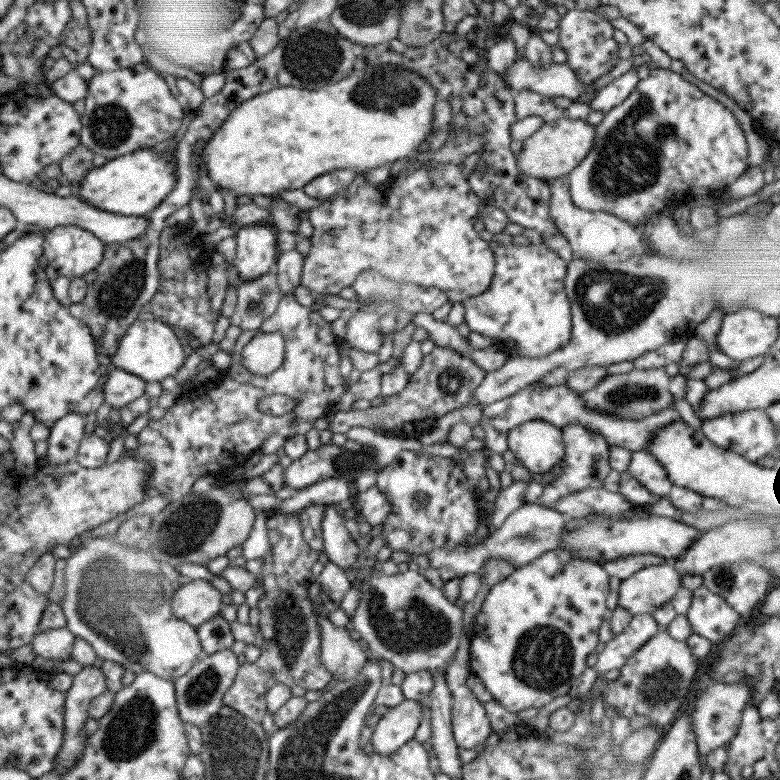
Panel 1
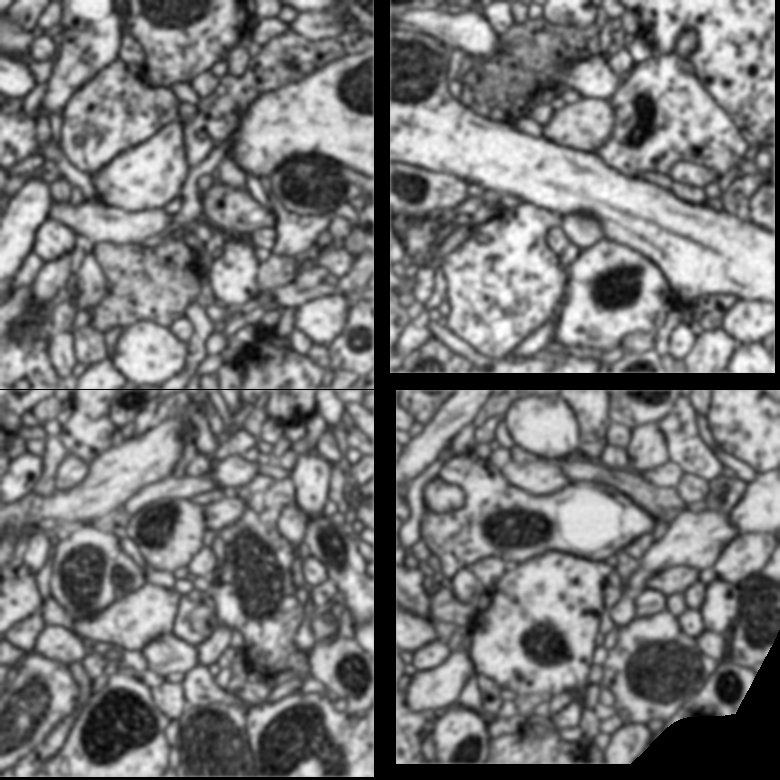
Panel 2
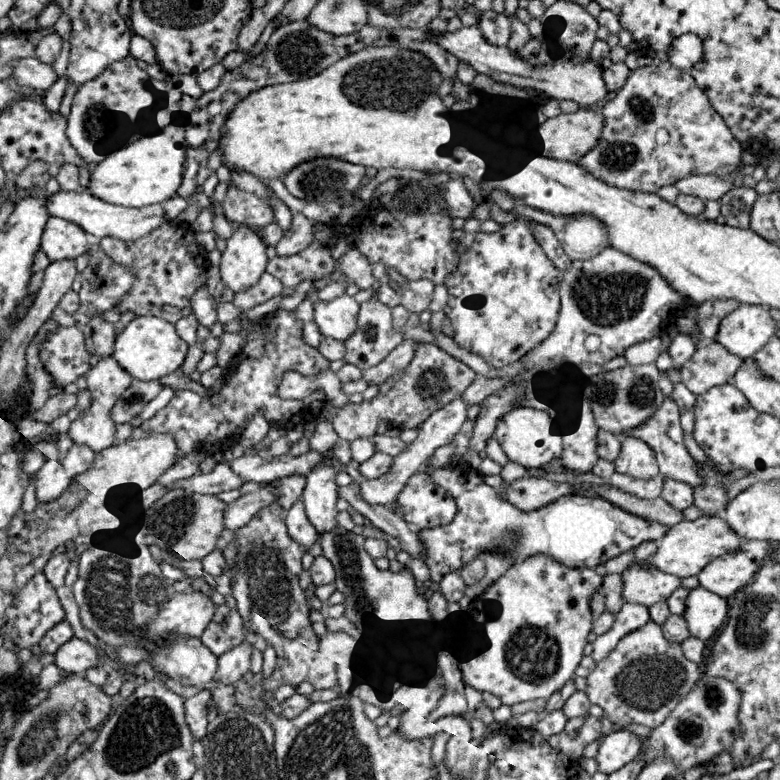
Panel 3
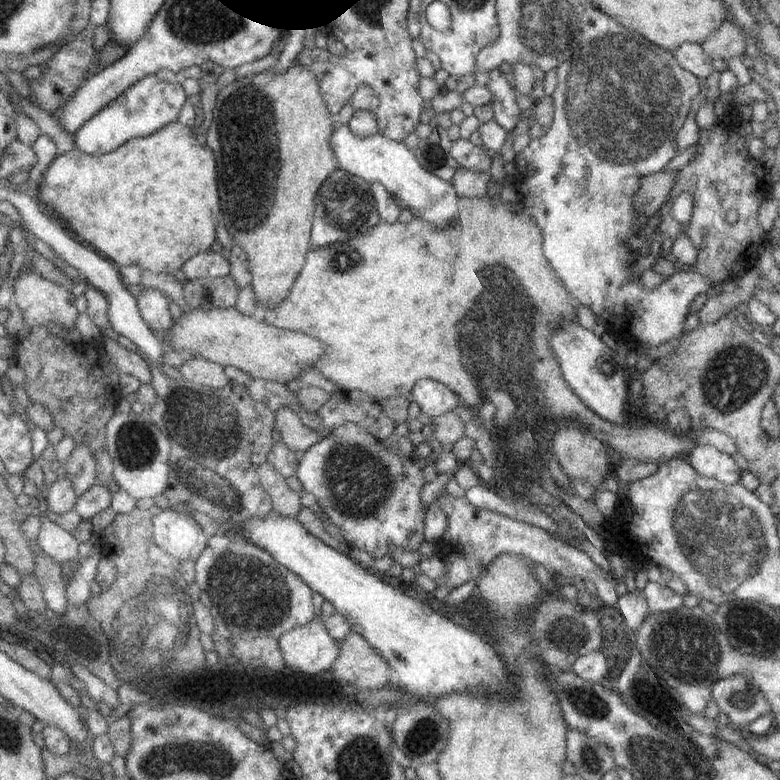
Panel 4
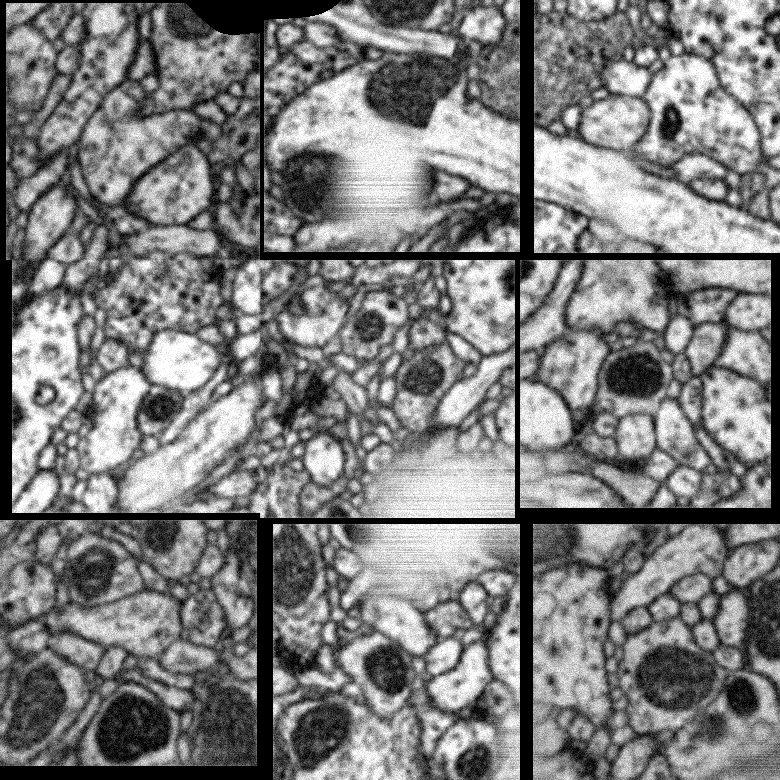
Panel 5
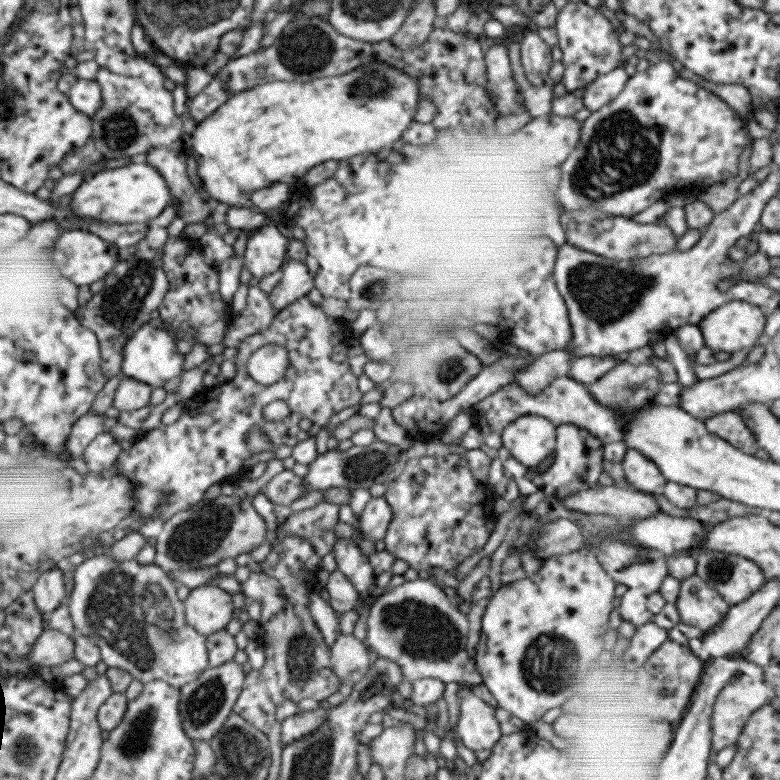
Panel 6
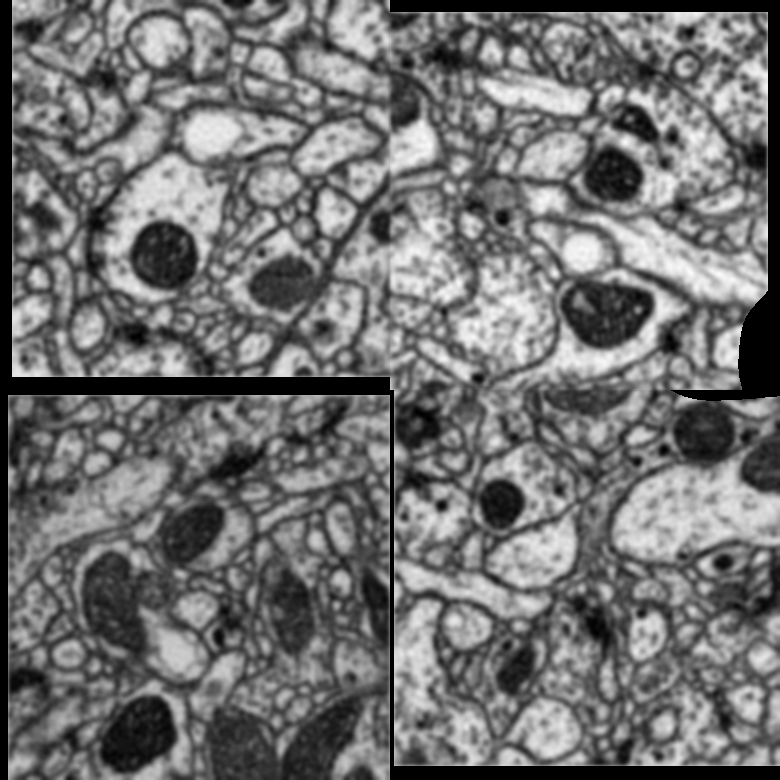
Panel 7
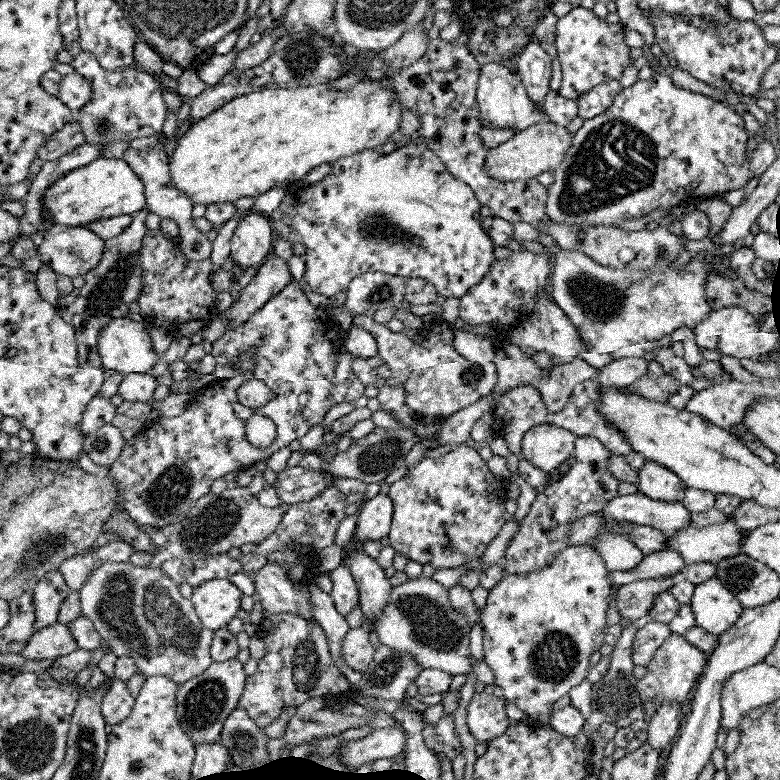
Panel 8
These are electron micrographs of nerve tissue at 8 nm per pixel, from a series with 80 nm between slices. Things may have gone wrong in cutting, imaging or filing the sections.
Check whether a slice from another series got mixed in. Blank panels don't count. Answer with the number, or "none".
4

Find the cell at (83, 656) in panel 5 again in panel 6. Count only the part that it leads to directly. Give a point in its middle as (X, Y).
(51, 649)

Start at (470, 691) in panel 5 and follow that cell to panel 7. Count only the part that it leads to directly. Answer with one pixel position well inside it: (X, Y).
(25, 316)

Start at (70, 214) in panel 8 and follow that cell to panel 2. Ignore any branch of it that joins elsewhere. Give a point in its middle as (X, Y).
(148, 176)

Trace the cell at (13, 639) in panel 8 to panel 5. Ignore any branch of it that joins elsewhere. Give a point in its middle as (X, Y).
(27, 593)

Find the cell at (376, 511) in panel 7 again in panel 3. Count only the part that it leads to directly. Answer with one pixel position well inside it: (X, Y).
(439, 429)

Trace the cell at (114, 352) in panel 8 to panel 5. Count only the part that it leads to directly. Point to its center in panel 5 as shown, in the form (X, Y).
(175, 360)

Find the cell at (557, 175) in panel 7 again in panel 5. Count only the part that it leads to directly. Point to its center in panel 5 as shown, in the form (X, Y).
(615, 123)

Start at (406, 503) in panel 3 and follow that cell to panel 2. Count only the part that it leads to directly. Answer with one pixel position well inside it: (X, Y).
(438, 497)

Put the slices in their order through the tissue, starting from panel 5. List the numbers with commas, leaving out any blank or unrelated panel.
5, 2, 3, 7, 1, 6, 8

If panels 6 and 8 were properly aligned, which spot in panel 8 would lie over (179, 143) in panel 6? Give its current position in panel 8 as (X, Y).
(161, 136)

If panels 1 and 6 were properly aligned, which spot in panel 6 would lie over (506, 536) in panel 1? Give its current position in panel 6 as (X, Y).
(513, 543)

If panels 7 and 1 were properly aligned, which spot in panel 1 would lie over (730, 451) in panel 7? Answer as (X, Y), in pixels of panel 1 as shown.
(336, 75)

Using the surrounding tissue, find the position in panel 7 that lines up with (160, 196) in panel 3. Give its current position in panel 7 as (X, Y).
(563, 578)

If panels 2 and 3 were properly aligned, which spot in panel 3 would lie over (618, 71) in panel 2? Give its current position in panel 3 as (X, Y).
(615, 82)

